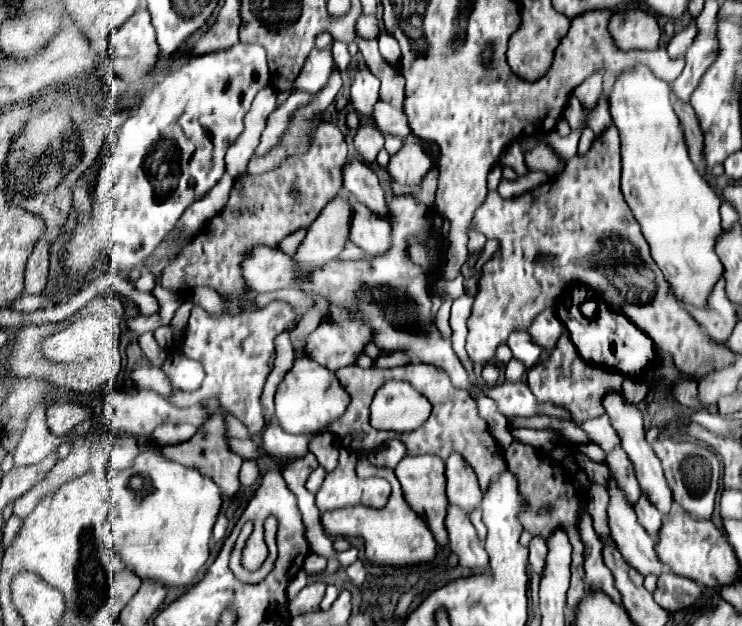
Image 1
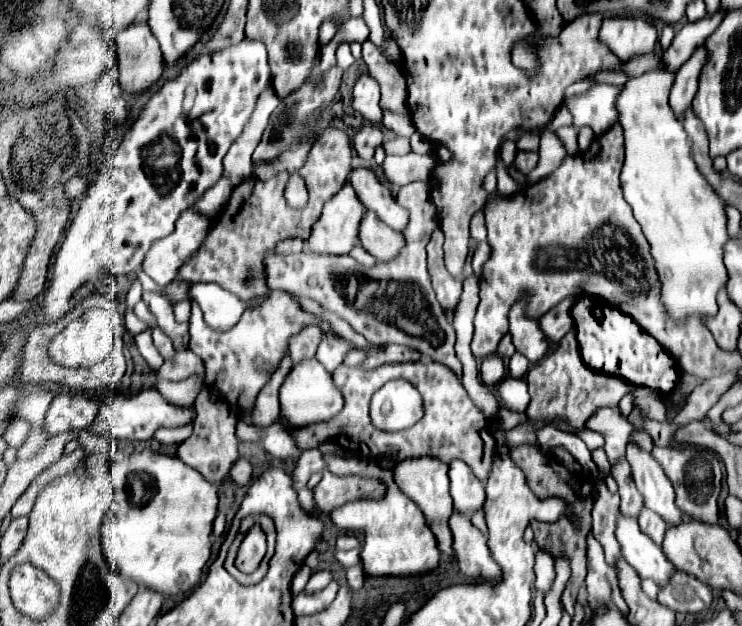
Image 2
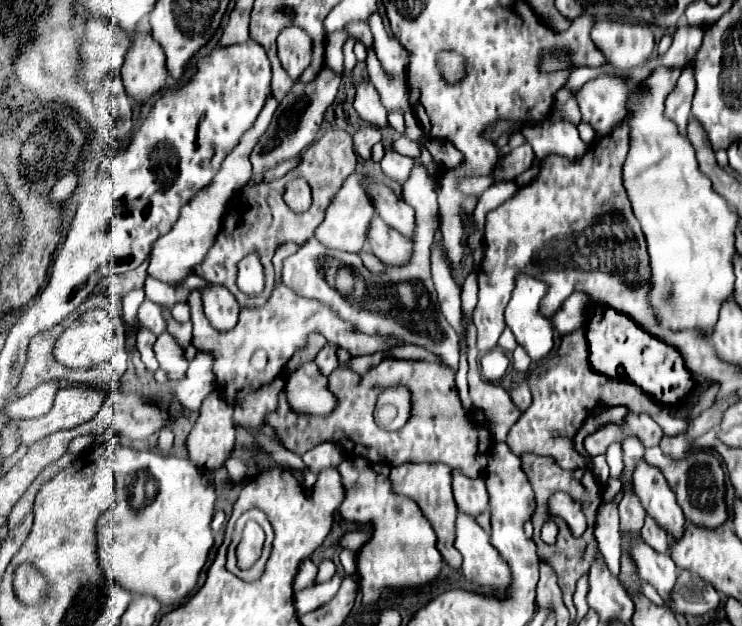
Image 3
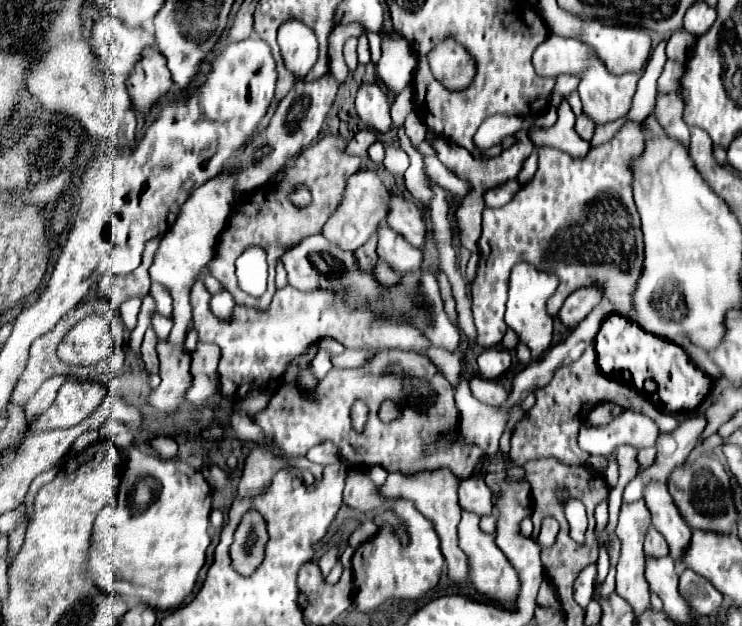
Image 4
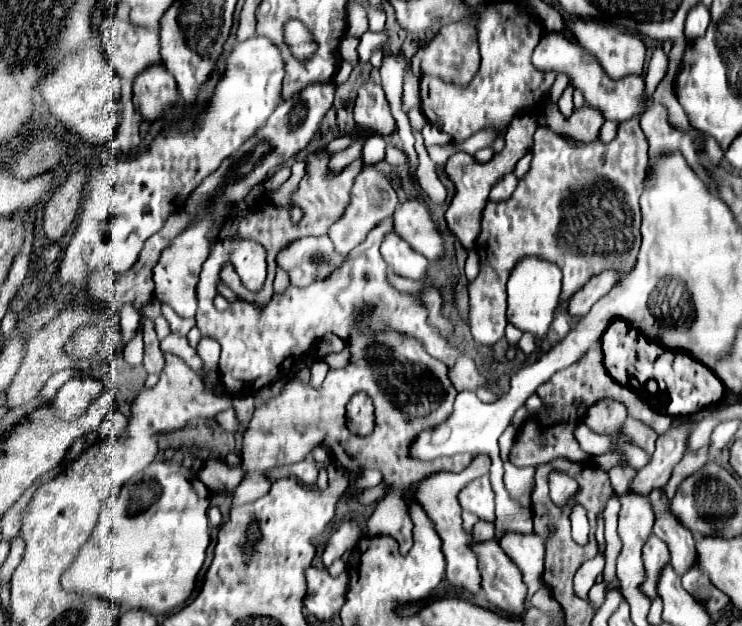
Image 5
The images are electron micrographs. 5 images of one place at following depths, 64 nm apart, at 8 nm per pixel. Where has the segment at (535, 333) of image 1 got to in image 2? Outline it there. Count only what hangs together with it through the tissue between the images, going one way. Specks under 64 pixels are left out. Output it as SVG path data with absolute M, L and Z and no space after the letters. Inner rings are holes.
M574 296L562 300L556 308L552 308L540 318L540 326L550 342L558 342L566 332L574 328L574 318L570 316L570 308L574 306L574 300L576 300Z

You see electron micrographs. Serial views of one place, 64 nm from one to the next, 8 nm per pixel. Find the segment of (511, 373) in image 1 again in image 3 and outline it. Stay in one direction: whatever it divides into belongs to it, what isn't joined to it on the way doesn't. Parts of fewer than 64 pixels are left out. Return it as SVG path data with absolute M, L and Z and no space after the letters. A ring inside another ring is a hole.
M518 346L518 348L514 350L512 360L514 360L514 368L520 370L520 372L528 372L530 366L532 366L532 360L530 360L530 356L526 354L526 350L524 350L522 346Z

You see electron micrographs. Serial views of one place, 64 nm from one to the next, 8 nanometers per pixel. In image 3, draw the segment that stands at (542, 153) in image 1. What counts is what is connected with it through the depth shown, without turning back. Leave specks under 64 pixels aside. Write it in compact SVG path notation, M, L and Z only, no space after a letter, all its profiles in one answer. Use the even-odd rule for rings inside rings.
M522 144L518 148L514 148L510 154L506 154L504 158L500 158L490 176L494 178L494 182L498 182L498 180L514 180L518 174L522 174L524 170L528 170L532 166L532 160L534 160L532 146Z

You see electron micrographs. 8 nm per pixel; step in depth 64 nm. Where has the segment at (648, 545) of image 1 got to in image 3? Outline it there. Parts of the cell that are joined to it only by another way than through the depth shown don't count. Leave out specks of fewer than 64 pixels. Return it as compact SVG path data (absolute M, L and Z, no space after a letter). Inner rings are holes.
M642 540L632 544L630 554L632 554L634 562L636 562L640 578L646 580L648 584L652 584L656 588L656 592L662 596L664 604L670 606L670 602L672 602L672 588L674 588L676 576L678 576L672 556L652 550Z

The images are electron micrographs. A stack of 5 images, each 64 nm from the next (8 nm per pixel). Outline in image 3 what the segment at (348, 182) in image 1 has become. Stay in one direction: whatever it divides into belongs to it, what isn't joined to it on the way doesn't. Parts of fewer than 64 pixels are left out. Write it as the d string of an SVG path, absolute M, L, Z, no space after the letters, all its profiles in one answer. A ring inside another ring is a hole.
M376 180L368 182L368 192L374 200L378 216L394 230L402 232L406 238L414 240L414 228L416 228L416 216L414 208L406 204L402 198L398 198L390 188L384 184L378 184Z

